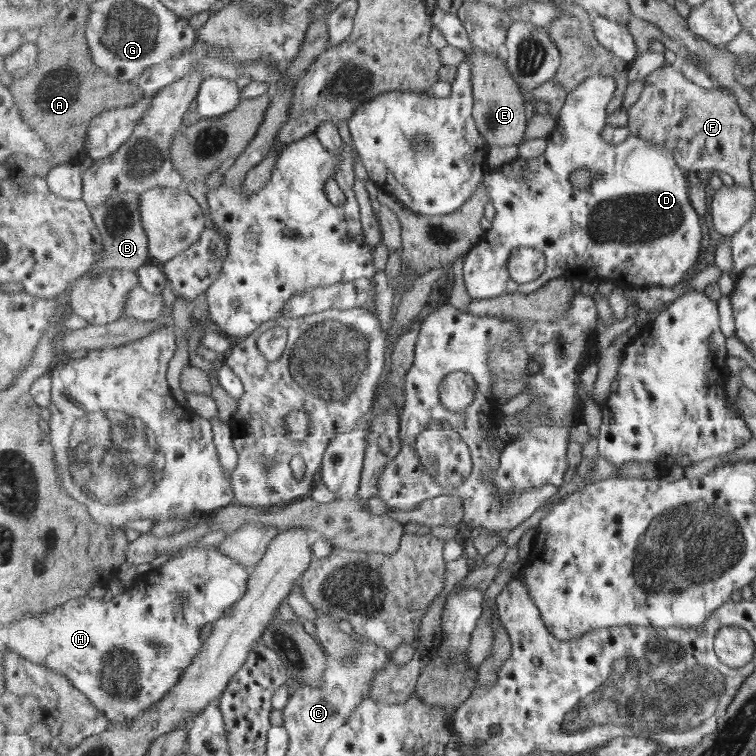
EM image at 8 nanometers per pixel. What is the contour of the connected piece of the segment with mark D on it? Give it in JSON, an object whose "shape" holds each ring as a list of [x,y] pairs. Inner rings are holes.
{"shape":[[[595,76],[590,77],[589,80],[585,80],[576,89],[568,93],[566,103],[557,116],[557,133],[549,136],[546,151],[541,157],[529,160],[517,158],[501,167],[490,167],[490,169],[493,168],[493,171],[490,169],[487,170],[481,185],[485,185],[488,188],[496,216],[491,223],[490,229],[483,235],[483,240],[468,252],[463,263],[462,279],[471,298],[483,300],[483,298],[495,298],[515,292],[529,294],[539,290],[539,288],[546,285],[553,278],[559,278],[560,276],[574,276],[579,281],[603,280],[604,278],[608,278],[615,286],[618,285],[625,290],[633,287],[641,289],[647,286],[675,286],[687,280],[687,274],[693,270],[693,266],[699,260],[705,225],[699,214],[695,212],[695,208],[691,206],[686,171],[684,168],[681,168],[676,156],[667,147],[655,144],[653,141],[646,141],[640,136],[631,135],[630,138],[626,138],[622,143],[618,144],[613,144],[613,140],[603,140],[601,132],[603,132],[603,128],[609,128],[609,102],[611,102],[615,90],[617,90],[617,82],[609,76]],[[579,168],[586,168],[593,174],[588,188],[577,189],[577,184],[571,184],[571,180],[569,180],[571,174],[575,170],[579,170]],[[521,247],[533,247],[542,250],[546,254],[546,271],[537,280],[530,283],[507,282],[507,263],[512,258],[512,251]]]}

